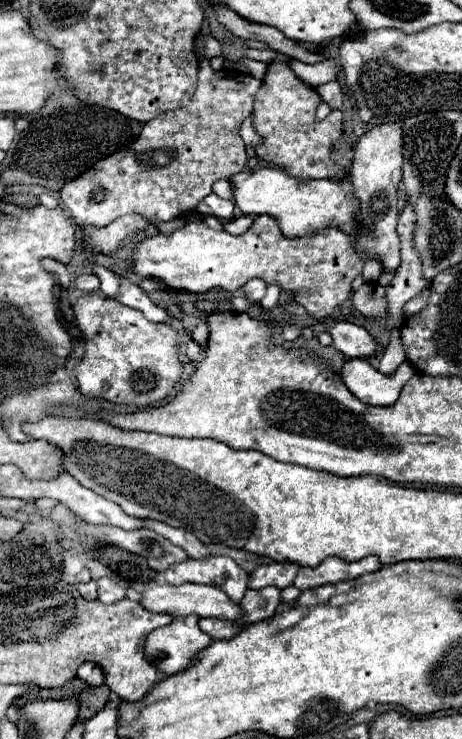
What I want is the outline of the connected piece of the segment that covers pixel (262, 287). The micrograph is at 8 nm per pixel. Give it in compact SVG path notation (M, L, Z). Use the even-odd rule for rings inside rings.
M250 279L244 287L244 295L252 301L252 303L260 303L260 299L266 293L266 283L262 279Z

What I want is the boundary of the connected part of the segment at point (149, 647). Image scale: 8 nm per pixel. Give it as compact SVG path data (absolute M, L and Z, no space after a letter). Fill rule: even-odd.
M196 615L178 617L172 623L148 633L144 643L144 657L156 667L160 675L174 675L184 671L198 651L206 649L212 639L200 631Z

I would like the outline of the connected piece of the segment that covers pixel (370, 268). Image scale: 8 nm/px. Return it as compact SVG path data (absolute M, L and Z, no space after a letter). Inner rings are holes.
M366 261L364 271L362 271L362 277L364 277L364 281L376 281L378 275L380 275L380 271L382 271L380 263L376 263L376 261Z

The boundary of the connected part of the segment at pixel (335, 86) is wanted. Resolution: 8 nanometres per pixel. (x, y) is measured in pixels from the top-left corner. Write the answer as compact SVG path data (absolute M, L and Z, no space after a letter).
M330 81L330 83L324 83L324 85L318 85L316 87L316 93L320 95L322 101L326 101L332 109L340 109L342 107L342 89L340 89L340 83L338 81Z

